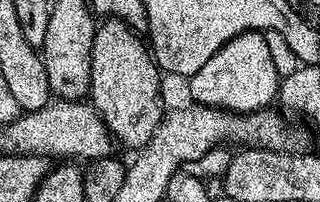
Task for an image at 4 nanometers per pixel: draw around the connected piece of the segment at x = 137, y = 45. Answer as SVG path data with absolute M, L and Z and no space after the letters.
M104 20L97 25L92 49L92 71L90 80L90 102L100 114L101 120L117 143L129 146L132 152L139 151L154 136L161 118L164 117L165 107L160 107L160 78L162 71L156 65L153 51L149 49L139 33L132 27L119 20Z

